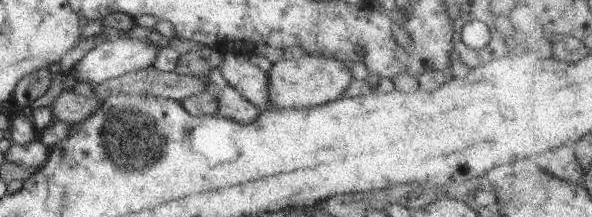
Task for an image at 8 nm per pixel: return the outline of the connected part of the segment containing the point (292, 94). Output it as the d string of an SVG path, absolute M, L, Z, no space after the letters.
M305 54L299 59L282 59L272 63L268 73L268 97L274 110L313 108L343 96L352 80L347 62Z

